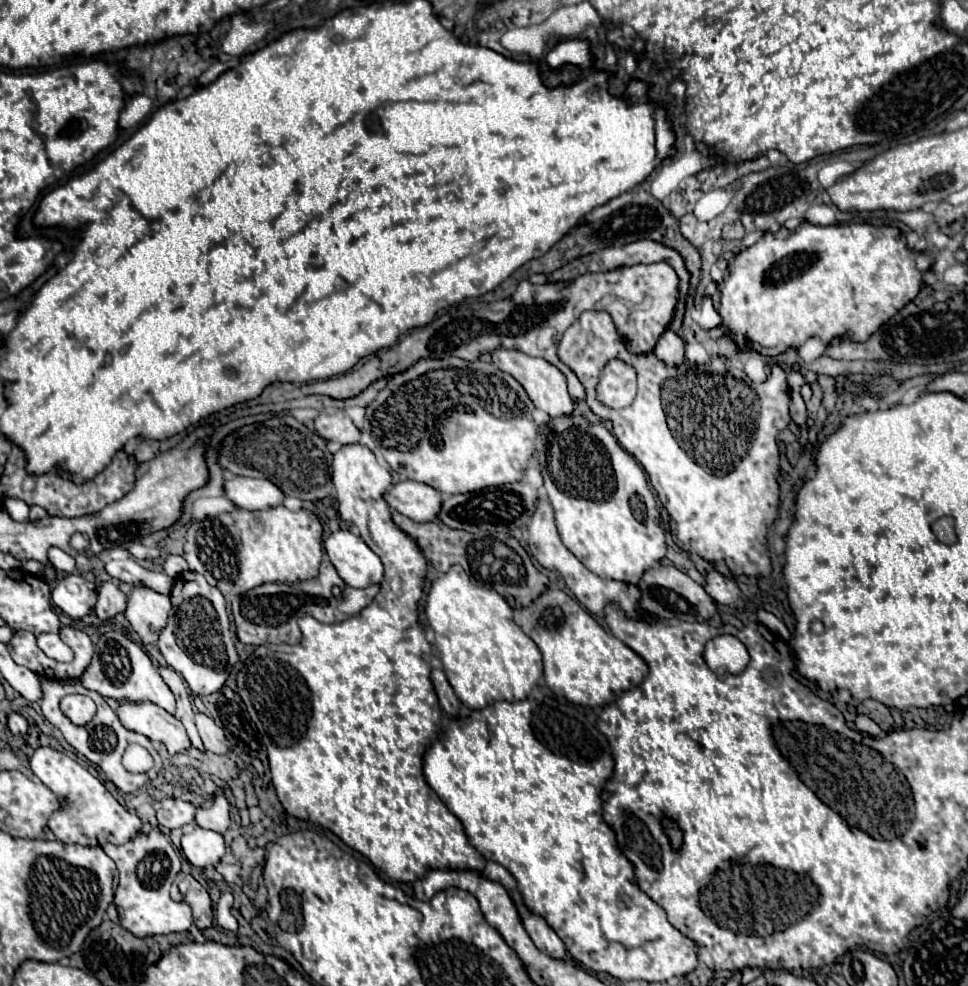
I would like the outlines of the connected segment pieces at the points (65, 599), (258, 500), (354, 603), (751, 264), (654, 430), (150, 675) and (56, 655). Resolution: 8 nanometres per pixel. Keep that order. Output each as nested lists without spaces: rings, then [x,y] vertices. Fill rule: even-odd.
[[[79,574],[68,575],[53,588],[52,600],[70,618],[82,618],[94,608],[96,586]]]
[[[236,476],[224,482],[224,494],[238,508],[244,510],[268,510],[282,504],[284,494],[266,478]]]
[[[324,554],[322,564],[320,564],[320,574],[316,578],[310,578],[304,582],[294,582],[294,584],[276,584],[276,582],[260,584],[244,594],[246,600],[232,600],[232,616],[236,622],[236,636],[242,644],[248,644],[248,646],[258,646],[264,642],[296,644],[298,642],[298,616],[310,614],[318,622],[326,622],[326,624],[344,622],[344,620],[356,616],[358,612],[362,612],[362,608],[370,606],[374,596],[378,594],[378,590],[380,590],[380,584],[372,584],[372,586],[360,588],[360,590],[346,586],[342,582],[342,578],[338,576],[336,568],[332,566],[332,562],[328,560],[328,556]],[[334,586],[338,586],[342,590],[342,598],[336,598],[332,594]]]
[[[802,222],[794,230],[780,228],[778,232],[766,232],[758,244],[736,254],[712,300],[728,334],[744,334],[747,345],[758,344],[771,349],[770,357],[792,346],[798,348],[812,336],[818,336],[824,342],[834,338],[866,342],[924,288],[924,272],[916,268],[916,258],[918,252],[906,246],[906,238],[896,226],[856,222],[846,226],[818,226]]]
[[[598,310],[584,312],[564,332],[562,342],[558,344],[558,358],[568,358],[568,332],[588,334],[578,350],[580,358],[586,364],[602,366],[608,358],[626,358],[626,362],[634,364],[638,372],[638,394],[630,406],[622,410],[610,410],[594,398],[586,398],[586,402],[596,416],[608,418],[614,424],[614,434],[620,446],[644,466],[662,506],[668,510],[669,528],[674,542],[689,554],[704,558],[706,562],[724,560],[732,574],[768,576],[772,566],[770,558],[766,556],[764,538],[768,526],[776,518],[776,506],[780,496],[776,482],[780,470],[780,452],[776,436],[790,424],[790,392],[784,368],[774,364],[766,382],[756,384],[738,368],[734,368],[734,374],[714,374],[706,370],[702,372],[700,368],[688,364],[668,366],[666,362],[656,358],[654,352],[630,352],[626,348],[626,340],[618,336],[616,324],[614,320],[610,320],[610,314]]]
[[[110,630],[106,634],[102,634],[94,646],[94,656],[92,662],[88,664],[86,672],[74,680],[62,680],[66,684],[82,684],[88,690],[94,690],[98,694],[102,694],[104,698],[114,698],[114,700],[130,700],[130,702],[138,702],[138,700],[148,700],[158,704],[160,708],[164,708],[166,712],[174,712],[176,708],[176,700],[174,694],[170,692],[168,684],[162,680],[162,676],[158,674],[158,668],[152,664],[152,660],[148,658],[146,650],[132,642],[124,632],[120,630]]]
[[[38,634],[38,648],[48,656],[58,662],[70,662],[74,658],[74,652],[70,646],[66,646],[58,634]]]

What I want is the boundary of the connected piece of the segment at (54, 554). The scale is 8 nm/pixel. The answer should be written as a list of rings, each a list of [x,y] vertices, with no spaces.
[[[50,548],[48,550],[48,560],[50,564],[56,568],[56,570],[62,570],[62,572],[72,572],[76,566],[74,566],[74,558],[66,552],[62,552],[60,548]]]

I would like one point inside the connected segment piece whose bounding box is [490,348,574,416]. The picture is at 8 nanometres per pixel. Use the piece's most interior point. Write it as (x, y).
(544, 383)

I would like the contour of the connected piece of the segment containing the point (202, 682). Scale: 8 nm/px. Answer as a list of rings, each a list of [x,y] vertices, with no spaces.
[[[188,570],[180,576],[180,596],[174,588],[168,624],[162,628],[156,646],[166,664],[182,674],[194,694],[212,694],[224,686],[232,666],[238,660],[238,654],[228,628],[224,596],[218,588],[210,586],[202,574]]]

